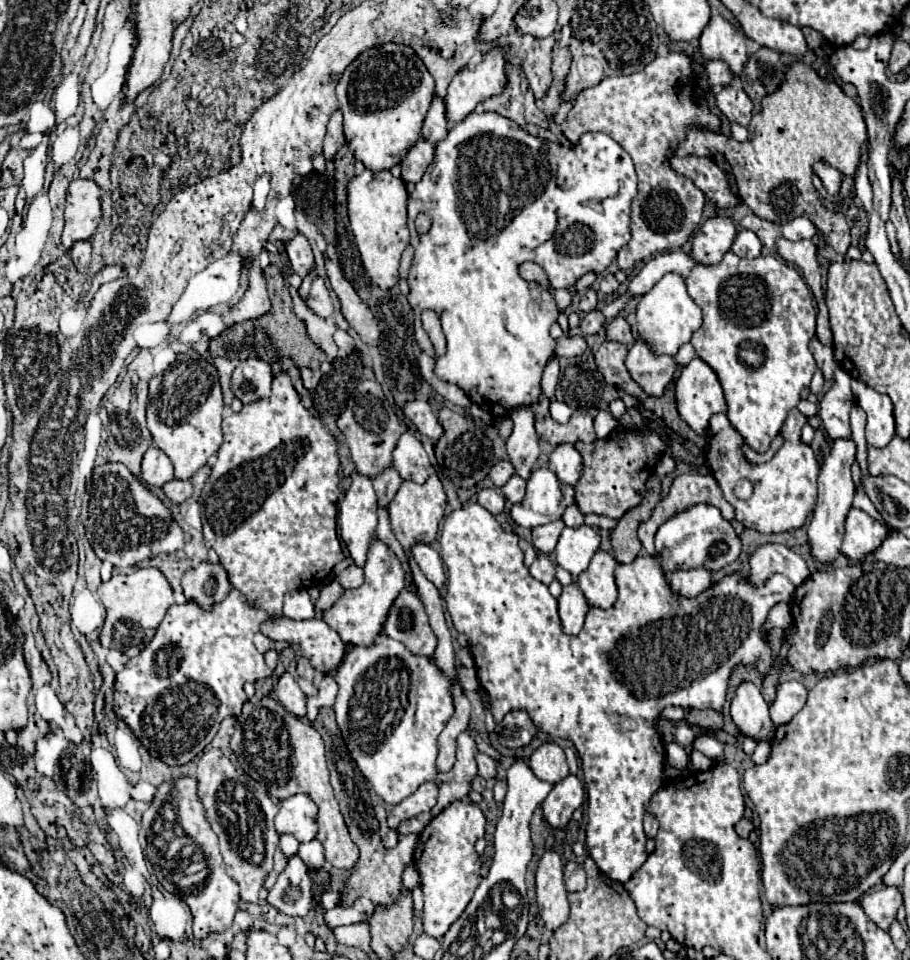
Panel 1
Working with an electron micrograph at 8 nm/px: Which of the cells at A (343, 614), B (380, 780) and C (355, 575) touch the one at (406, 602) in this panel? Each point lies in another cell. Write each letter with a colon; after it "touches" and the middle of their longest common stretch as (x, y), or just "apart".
A: touches (389, 609)
B: touches (405, 646)
C: apart

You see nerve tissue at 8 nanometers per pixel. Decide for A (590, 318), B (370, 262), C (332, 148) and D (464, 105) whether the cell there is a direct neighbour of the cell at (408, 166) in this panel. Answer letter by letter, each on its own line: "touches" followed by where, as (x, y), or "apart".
A: apart
B: touches (404, 181)
C: apart
D: apart

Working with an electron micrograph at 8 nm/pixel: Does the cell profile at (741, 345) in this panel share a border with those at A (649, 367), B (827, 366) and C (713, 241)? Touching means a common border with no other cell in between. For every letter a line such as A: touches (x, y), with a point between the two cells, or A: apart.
A: apart
B: touches (812, 354)
C: touches (713, 264)

